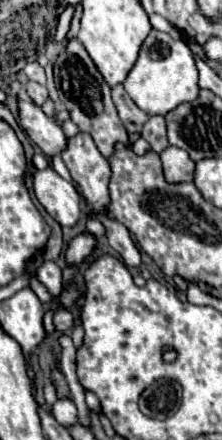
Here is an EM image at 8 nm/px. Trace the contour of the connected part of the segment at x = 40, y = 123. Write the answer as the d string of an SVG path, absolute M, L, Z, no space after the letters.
M17 99L19 109L19 123L25 129L27 137L37 143L37 147L47 155L53 157L55 153L61 153L67 145L67 137L61 131L61 127L47 117L41 107L37 107L33 101Z

